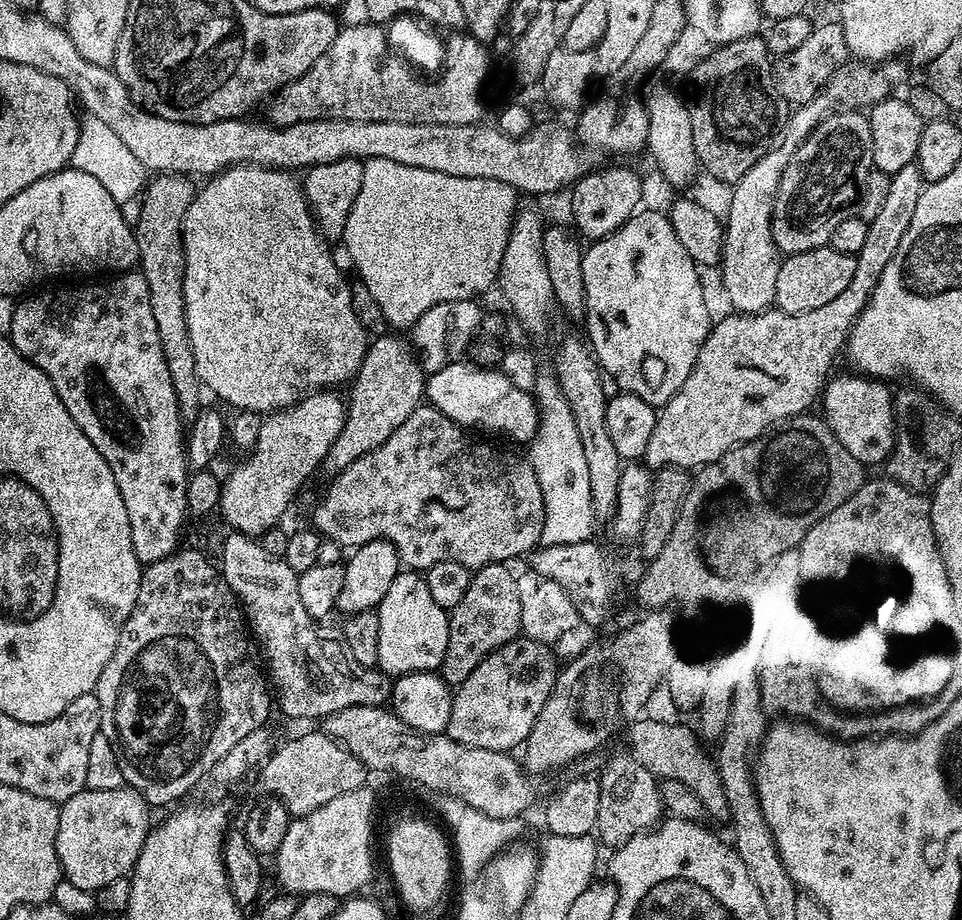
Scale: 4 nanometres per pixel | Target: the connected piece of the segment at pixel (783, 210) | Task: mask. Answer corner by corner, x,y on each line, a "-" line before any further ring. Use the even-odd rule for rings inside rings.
841,110
827,116
796,150
776,191
772,237
781,253
825,247
834,226
857,211
860,191
872,171
872,135
867,115
860,110

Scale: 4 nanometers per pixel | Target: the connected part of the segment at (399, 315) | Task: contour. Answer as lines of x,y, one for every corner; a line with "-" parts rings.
386,158
369,159
364,165
364,177
358,198
350,210
350,218
346,222
346,230
342,237
342,244
348,247
348,256
356,263
360,271
360,280
366,291
372,295
374,303
380,307
380,312
396,328
411,329
420,315
425,314
432,306
440,302
450,302
452,299
480,298
488,287
497,283
502,266
502,254
506,250
508,235
512,229
512,220
516,217
518,207
518,193
515,188
506,186
506,182
497,180
483,180
482,178
466,178
465,176
451,176
445,172
426,170
418,166
406,166
398,162
390,162

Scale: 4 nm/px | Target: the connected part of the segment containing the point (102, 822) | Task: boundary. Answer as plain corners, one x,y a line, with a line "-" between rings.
127,786
118,790
85,788
61,804
56,849
63,879
95,894
114,878
128,876
136,867
150,831
148,811
148,801

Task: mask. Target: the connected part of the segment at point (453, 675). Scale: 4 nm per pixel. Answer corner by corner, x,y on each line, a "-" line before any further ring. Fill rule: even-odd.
507,563
487,564
472,572
470,586
462,602
448,612
448,637
446,654
442,658
438,675
450,686
458,686
474,674
474,666
506,642
521,635
522,606
518,603
517,573
511,572

